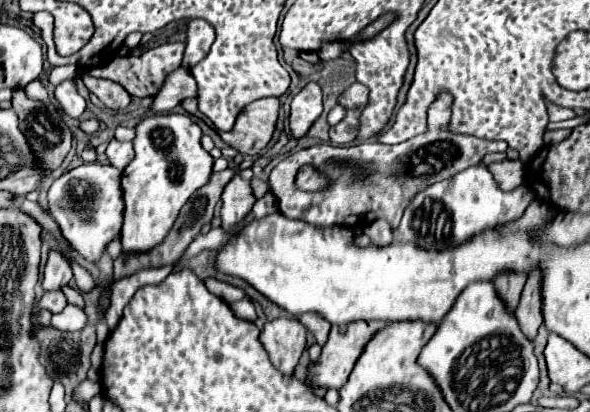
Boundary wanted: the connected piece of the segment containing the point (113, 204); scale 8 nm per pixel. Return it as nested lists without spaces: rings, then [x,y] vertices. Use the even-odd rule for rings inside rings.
[[[96,161],[64,173],[48,189],[48,211],[72,251],[90,263],[98,263],[106,245],[120,235],[122,227],[124,199],[120,189],[120,171],[114,165],[102,165]]]

